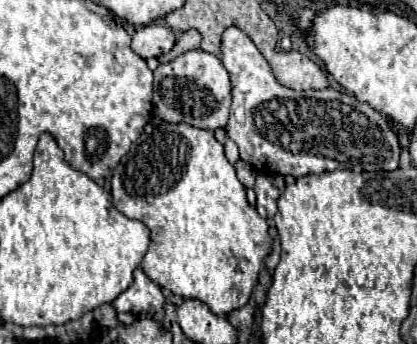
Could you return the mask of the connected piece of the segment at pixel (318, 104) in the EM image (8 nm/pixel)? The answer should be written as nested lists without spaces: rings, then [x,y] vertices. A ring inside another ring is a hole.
[[[228,26],[222,34],[220,44],[220,60],[224,68],[230,74],[232,84],[232,106],[230,106],[230,120],[226,124],[226,134],[232,138],[240,148],[240,158],[252,164],[258,172],[268,174],[282,174],[282,176],[294,176],[300,178],[304,174],[322,174],[330,170],[352,170],[352,172],[364,172],[364,170],[396,170],[398,158],[400,158],[400,144],[392,128],[388,128],[388,120],[376,112],[370,104],[360,102],[346,92],[338,90],[320,90],[320,92],[296,92],[292,88],[284,88],[278,84],[278,80],[272,74],[272,68],[268,66],[266,58],[260,54],[260,50],[254,46],[254,42],[236,26]],[[288,102],[296,102],[296,108],[300,112],[300,120],[292,120],[292,114],[288,110]]]

